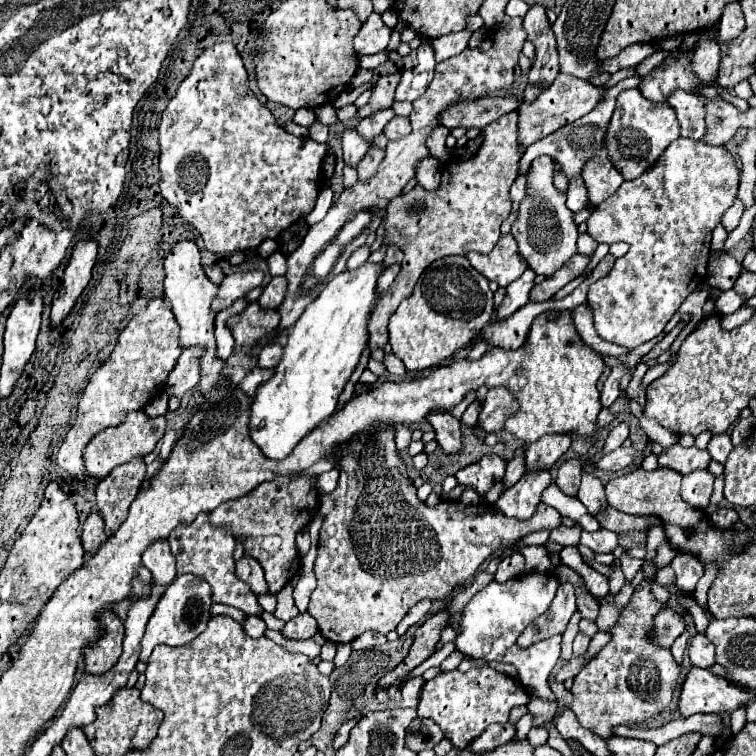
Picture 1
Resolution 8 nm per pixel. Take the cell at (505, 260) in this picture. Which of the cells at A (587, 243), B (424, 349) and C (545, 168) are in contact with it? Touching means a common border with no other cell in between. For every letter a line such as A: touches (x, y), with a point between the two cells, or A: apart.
A: apart
B: touches (476, 269)
C: touches (521, 255)

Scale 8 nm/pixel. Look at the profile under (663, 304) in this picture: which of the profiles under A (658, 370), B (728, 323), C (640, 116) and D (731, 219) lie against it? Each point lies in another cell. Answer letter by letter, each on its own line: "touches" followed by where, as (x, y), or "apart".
A: apart
B: apart
C: touches (653, 165)
D: touches (727, 209)

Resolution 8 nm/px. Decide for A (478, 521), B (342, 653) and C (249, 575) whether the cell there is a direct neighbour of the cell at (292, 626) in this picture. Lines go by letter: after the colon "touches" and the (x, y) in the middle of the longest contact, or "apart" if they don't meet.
A: touches (314, 619)
B: apart
C: apart

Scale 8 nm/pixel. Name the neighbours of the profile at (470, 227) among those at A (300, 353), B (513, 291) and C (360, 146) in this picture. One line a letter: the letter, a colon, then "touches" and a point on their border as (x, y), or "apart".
A: touches (368, 320)
B: apart
C: apart

